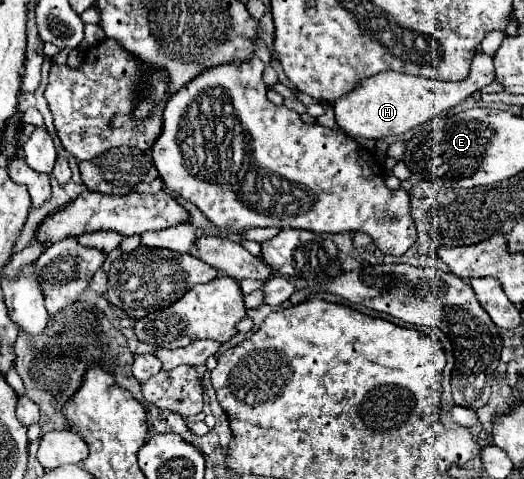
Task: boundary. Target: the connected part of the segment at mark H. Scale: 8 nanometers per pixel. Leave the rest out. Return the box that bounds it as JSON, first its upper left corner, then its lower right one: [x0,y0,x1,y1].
[334,52,494,140]

